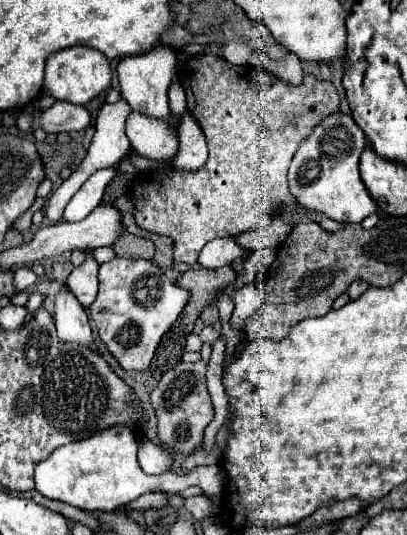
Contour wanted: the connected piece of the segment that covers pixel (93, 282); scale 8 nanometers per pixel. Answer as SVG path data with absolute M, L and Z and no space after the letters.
M87 256L87 260L79 268L73 268L71 276L67 278L67 286L75 292L75 296L83 306L91 306L91 302L97 296L99 290L97 270L99 264L93 260L93 256Z

